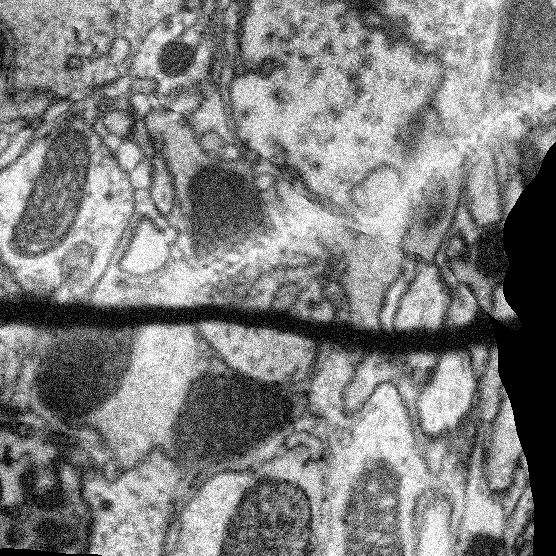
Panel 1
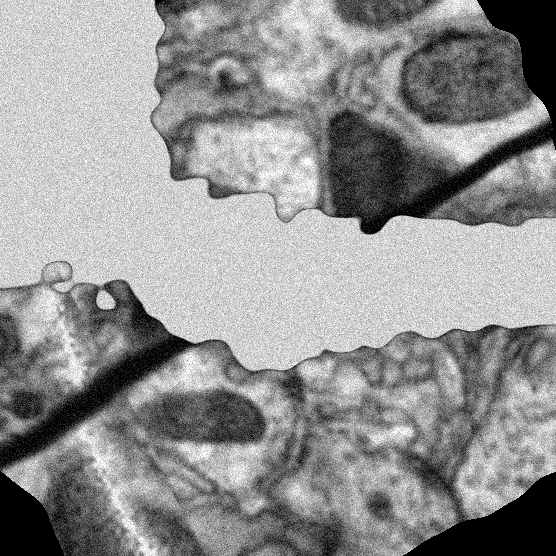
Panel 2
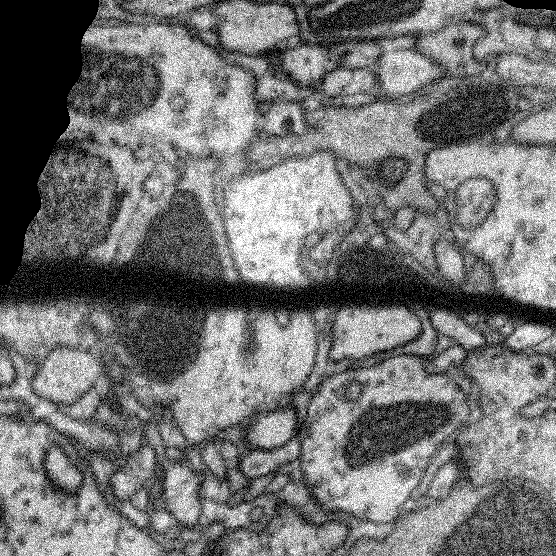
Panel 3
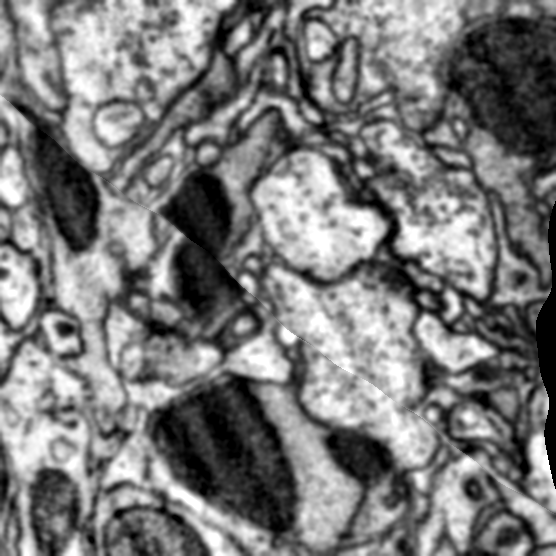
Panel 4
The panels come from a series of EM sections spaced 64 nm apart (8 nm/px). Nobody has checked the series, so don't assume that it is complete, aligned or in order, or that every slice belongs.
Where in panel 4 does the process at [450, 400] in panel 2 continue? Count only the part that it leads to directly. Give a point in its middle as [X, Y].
[542, 518]

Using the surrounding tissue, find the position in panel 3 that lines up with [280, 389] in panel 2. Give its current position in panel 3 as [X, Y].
[318, 424]

